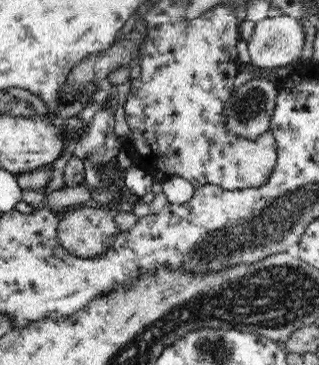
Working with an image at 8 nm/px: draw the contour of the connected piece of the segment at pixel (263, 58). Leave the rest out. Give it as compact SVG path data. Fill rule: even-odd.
M287 16L257 21L247 40L250 63L258 68L288 68L301 57L303 39L298 19Z

